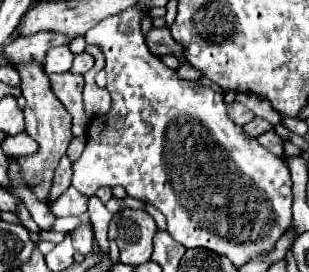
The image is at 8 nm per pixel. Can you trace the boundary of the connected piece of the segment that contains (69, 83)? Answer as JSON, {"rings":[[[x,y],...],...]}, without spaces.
{"rings":[[[61,73],[61,75],[51,75],[51,91],[55,97],[63,103],[63,107],[71,113],[73,117],[73,137],[83,137],[89,117],[85,115],[83,109],[83,77],[73,75],[73,73]]]}

